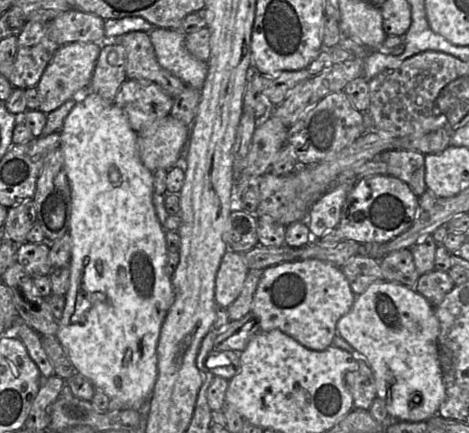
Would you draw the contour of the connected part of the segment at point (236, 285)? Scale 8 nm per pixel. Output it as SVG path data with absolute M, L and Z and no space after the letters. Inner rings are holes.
M227 250L215 279L215 300L227 308L241 293L249 268L242 253Z

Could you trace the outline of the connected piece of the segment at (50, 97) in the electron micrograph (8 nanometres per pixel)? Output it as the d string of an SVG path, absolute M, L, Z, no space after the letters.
M72 42L58 48L36 85L39 97L38 110L48 114L66 101L72 98L78 98L87 90L101 46L102 44L100 42Z

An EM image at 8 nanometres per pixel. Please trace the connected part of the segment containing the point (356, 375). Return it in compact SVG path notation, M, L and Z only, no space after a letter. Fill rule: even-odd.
M357 360L359 369L348 372L345 382L352 396L354 408L368 410L376 397L376 383L370 366L364 360Z

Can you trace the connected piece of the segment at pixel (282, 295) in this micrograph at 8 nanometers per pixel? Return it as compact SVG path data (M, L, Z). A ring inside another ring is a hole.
M297 259L263 270L251 312L259 321L260 331L279 329L304 347L323 351L332 345L337 322L350 311L355 299L340 267L318 259Z

